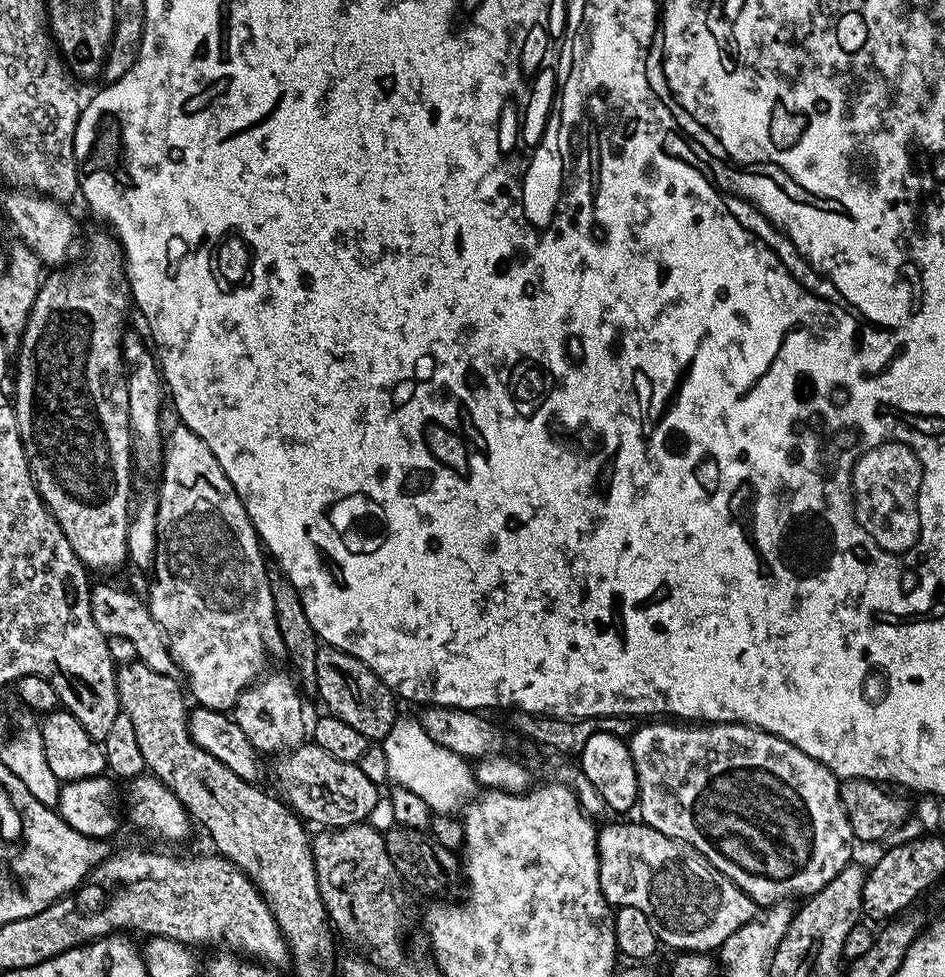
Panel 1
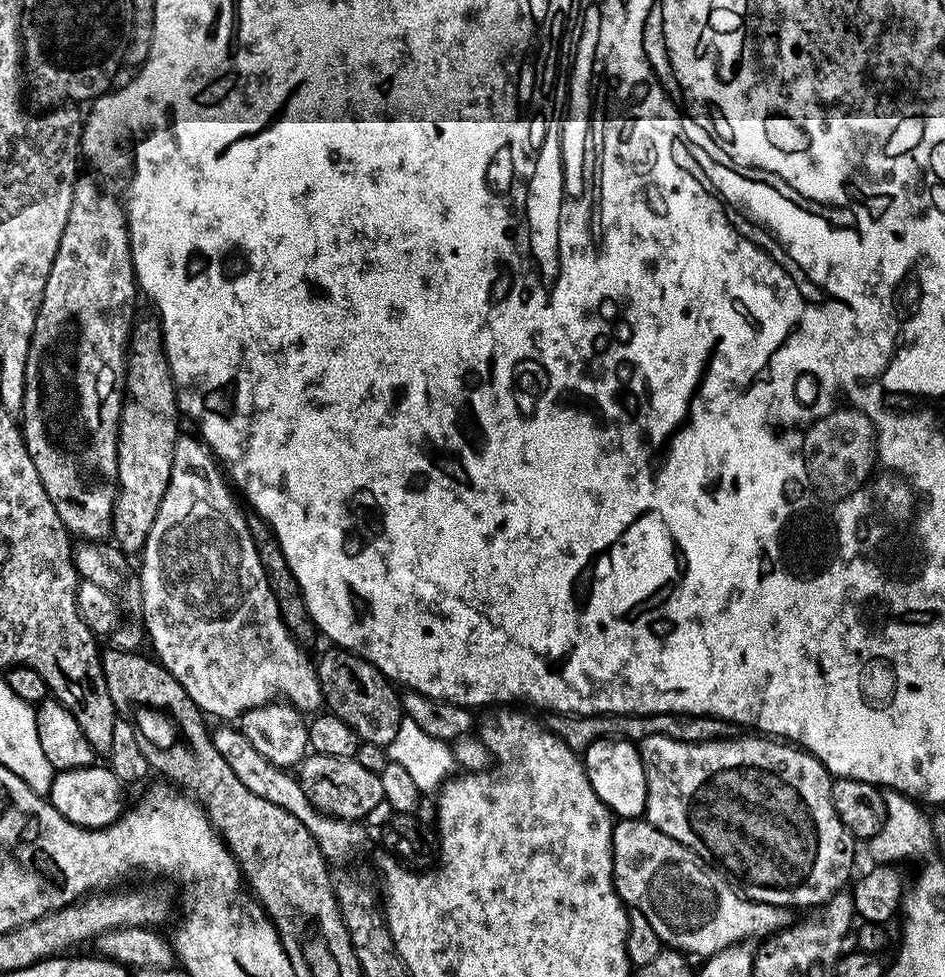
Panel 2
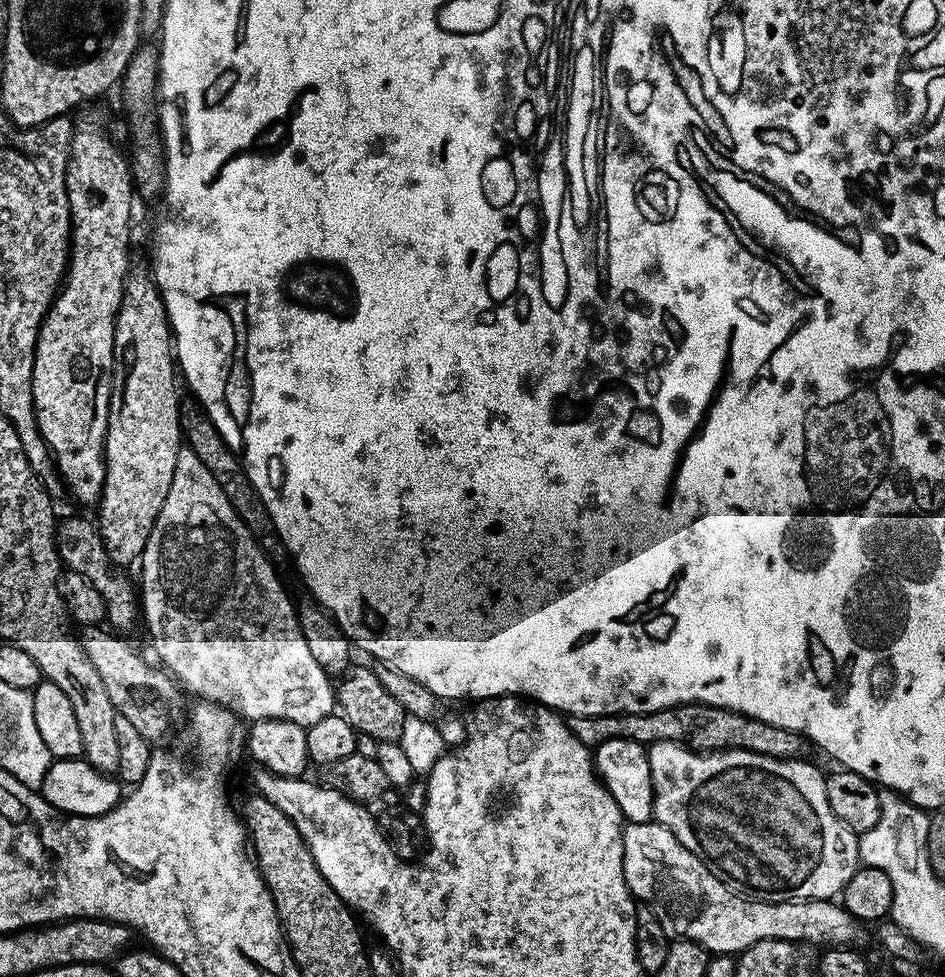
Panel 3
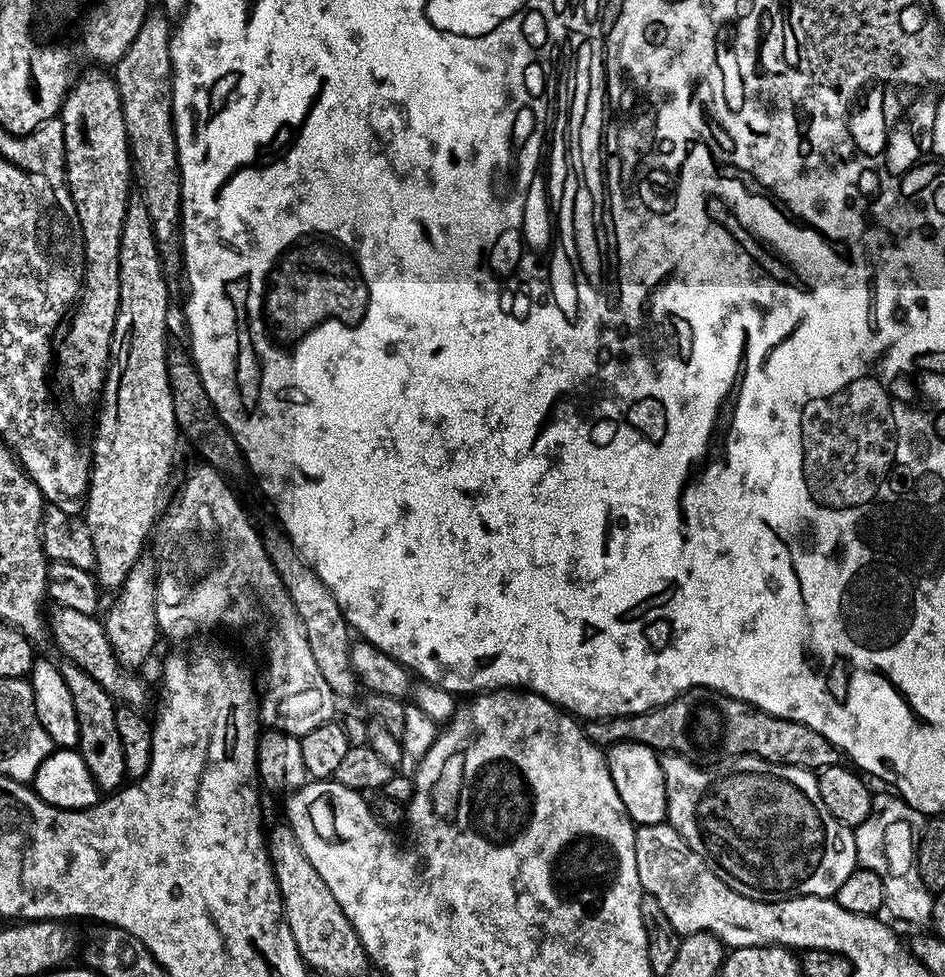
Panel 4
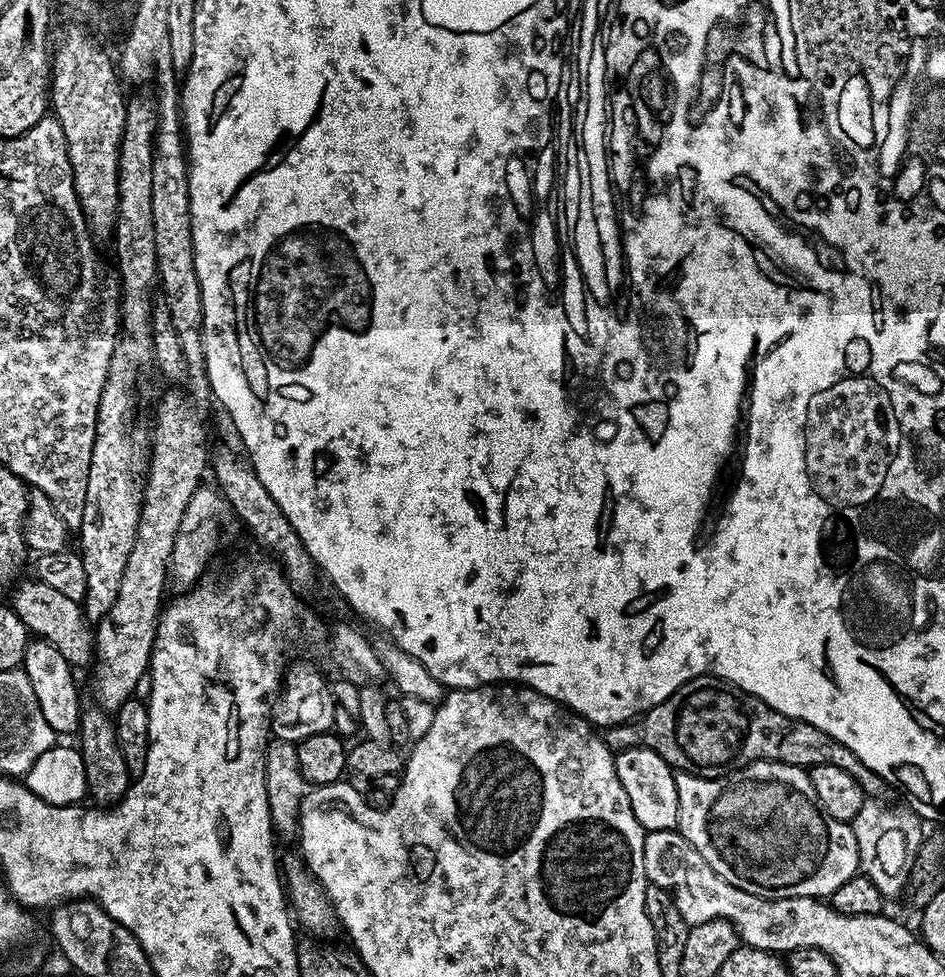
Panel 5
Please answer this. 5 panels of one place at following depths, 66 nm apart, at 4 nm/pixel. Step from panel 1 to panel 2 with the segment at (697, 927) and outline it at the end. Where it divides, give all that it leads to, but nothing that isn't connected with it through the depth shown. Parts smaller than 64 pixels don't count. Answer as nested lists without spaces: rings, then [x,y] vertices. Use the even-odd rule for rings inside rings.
[[[617,819],[612,826],[612,881],[620,899],[629,909],[646,914],[654,934],[658,934],[661,945],[669,949],[679,949],[693,957],[707,958],[740,941],[751,941],[756,936],[767,938],[789,927],[793,923],[793,913],[776,904],[763,904],[740,895],[739,891],[716,869],[708,865],[701,856],[695,856],[690,849],[662,834],[647,819]]]

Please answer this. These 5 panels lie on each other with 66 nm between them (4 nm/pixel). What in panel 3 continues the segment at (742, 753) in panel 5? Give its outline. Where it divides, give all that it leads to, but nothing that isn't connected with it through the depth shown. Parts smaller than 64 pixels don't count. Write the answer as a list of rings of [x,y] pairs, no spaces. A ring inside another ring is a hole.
[[[679,704],[657,712],[619,712],[605,716],[568,716],[568,728],[589,750],[602,742],[611,740],[632,740],[635,744],[657,744],[669,740],[682,744],[694,752],[722,752],[726,748],[741,748],[779,760],[799,760],[807,757],[810,741],[807,736],[794,730],[782,730],[782,726],[770,726],[753,716],[731,712],[729,708],[715,708],[709,704]]]

